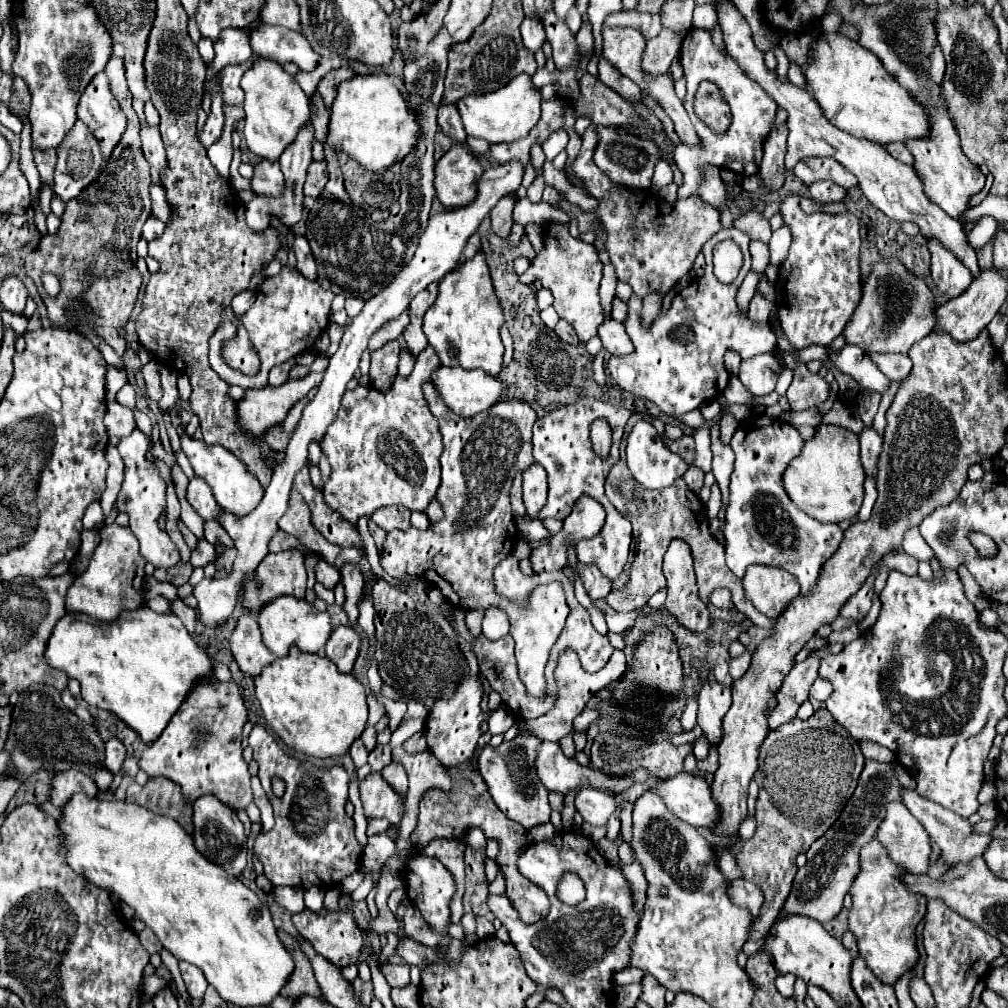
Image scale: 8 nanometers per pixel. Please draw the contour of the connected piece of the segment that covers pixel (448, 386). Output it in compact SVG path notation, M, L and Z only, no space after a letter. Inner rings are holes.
M442 364L434 370L432 384L442 402L460 418L472 418L494 406L508 390L498 378L486 378L482 370L448 368Z

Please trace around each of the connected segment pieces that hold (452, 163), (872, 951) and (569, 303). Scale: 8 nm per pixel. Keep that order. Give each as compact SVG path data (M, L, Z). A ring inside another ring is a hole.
M454 144L438 162L436 162L434 188L436 196L446 208L460 208L474 202L478 194L478 178L484 168L480 160L470 154L464 146Z
M868 842L860 850L858 864L860 872L848 890L852 896L848 930L856 936L858 954L874 976L880 982L894 986L898 978L910 972L918 960L914 930L926 914L926 896L914 894L906 888L902 876L908 870L898 866L880 842Z
M552 222L544 232L544 250L538 252L524 276L534 276L534 280L540 280L544 288L552 290L558 316L574 326L580 342L586 344L592 336L598 334L598 326L604 322L604 312L598 296L603 263L593 244L572 238L564 226Z

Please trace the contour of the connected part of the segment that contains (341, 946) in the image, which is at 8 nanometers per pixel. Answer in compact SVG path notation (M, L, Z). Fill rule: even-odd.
M340 898L340 912L310 912L304 910L300 914L294 914L294 926L298 932L314 946L314 950L324 956L328 962L332 962L338 968L344 968L348 964L356 964L360 950L362 950L362 932L356 926L352 912L350 912L352 902L348 898Z

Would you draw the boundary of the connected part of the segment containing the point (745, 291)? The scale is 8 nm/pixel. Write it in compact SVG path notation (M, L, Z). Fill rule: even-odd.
M750 270L750 272L748 272L748 276L744 278L744 282L742 282L740 290L738 290L738 304L740 304L740 308L742 308L744 312L748 310L748 300L754 296L758 282L760 282L760 276L758 276L756 272L752 272L752 270Z

